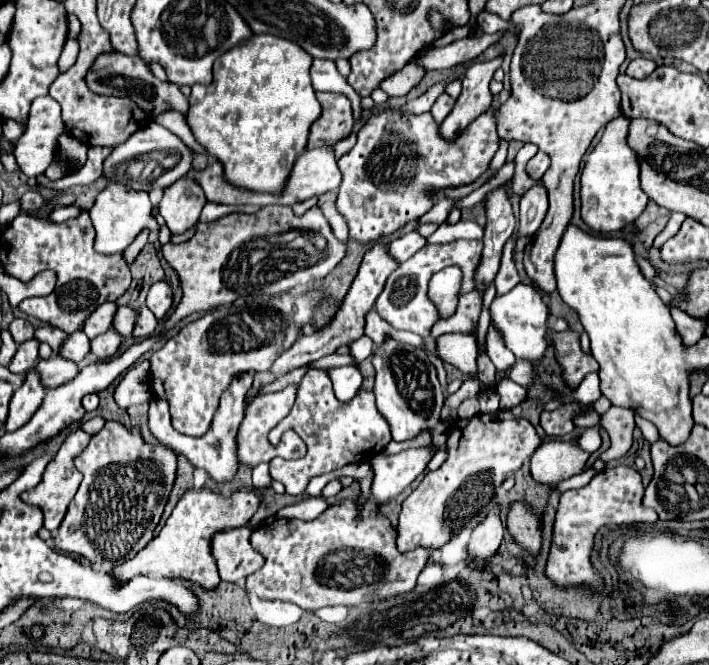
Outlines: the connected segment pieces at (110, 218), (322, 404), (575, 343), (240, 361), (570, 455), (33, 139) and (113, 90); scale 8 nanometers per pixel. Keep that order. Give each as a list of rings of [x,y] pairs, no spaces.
[[[109,181],[107,187],[97,195],[95,205],[89,209],[89,217],[93,221],[93,227],[97,231],[95,237],[95,251],[103,253],[103,255],[111,255],[111,253],[123,253],[133,239],[137,237],[137,233],[145,227],[150,230],[150,242],[154,242],[158,238],[160,225],[149,215],[153,209],[149,195],[145,191],[135,191],[135,189],[127,189],[123,183],[115,183]]]
[[[309,369],[309,373],[303,377],[303,381],[299,385],[297,401],[295,401],[291,413],[271,429],[269,441],[273,445],[277,445],[279,437],[287,429],[293,429],[307,443],[305,457],[301,457],[297,461],[273,459],[269,463],[271,479],[281,481],[289,495],[305,493],[311,477],[341,469],[343,465],[359,461],[363,455],[373,457],[373,455],[381,453],[389,443],[389,425],[375,407],[373,391],[361,389],[349,403],[341,403],[341,401],[337,401],[335,393],[333,393],[333,383],[327,375],[327,369]]]
[[[549,329],[547,341],[555,347],[555,359],[561,367],[561,379],[569,389],[579,387],[587,373],[599,373],[599,363],[591,355],[583,353],[577,331],[555,333]]]
[[[311,289],[305,293],[281,293],[267,299],[265,303],[247,303],[247,305],[221,305],[209,311],[205,317],[187,323],[175,337],[171,337],[161,349],[151,355],[151,393],[157,399],[167,399],[171,405],[171,425],[191,437],[201,437],[209,429],[213,415],[219,407],[219,397],[231,383],[237,373],[243,371],[267,371],[273,361],[287,351],[301,335],[303,327],[311,325],[315,309],[325,301],[325,289]]]
[[[577,439],[545,441],[531,457],[531,475],[539,483],[559,483],[583,471],[587,451],[577,447]]]
[[[49,95],[37,97],[31,105],[27,131],[19,137],[19,145],[15,145],[17,165],[23,175],[35,179],[45,173],[45,169],[53,161],[57,137],[63,131],[65,127],[61,121],[59,103]]]
[[[117,51],[101,53],[95,59],[93,67],[87,71],[85,83],[91,91],[95,91],[99,95],[115,95],[115,97],[133,99],[137,103],[137,107],[141,107],[153,121],[165,111],[179,111],[179,113],[187,115],[187,109],[189,109],[187,97],[179,91],[179,87],[169,81],[159,81],[155,75],[151,75],[149,65],[141,57],[121,55]]]

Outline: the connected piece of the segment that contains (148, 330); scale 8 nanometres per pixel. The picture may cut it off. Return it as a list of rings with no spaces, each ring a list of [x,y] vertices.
[[[143,305],[137,313],[137,321],[135,321],[135,329],[133,329],[133,337],[149,337],[157,327],[157,319],[155,315]]]

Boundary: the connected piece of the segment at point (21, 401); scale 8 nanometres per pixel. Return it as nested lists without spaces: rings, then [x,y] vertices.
[[[29,369],[23,385],[13,393],[9,403],[9,417],[5,423],[7,431],[15,431],[23,427],[33,413],[39,409],[39,405],[45,399],[45,387],[41,383],[41,377],[37,375],[37,369]]]

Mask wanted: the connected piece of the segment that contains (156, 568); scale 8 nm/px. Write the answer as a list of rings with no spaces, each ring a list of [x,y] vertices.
[[[253,485],[239,487],[229,497],[225,497],[223,493],[215,493],[207,487],[189,489],[179,499],[177,507],[173,509],[161,533],[141,553],[137,553],[135,559],[125,561],[121,567],[117,567],[113,575],[119,581],[127,581],[135,575],[151,573],[169,579],[189,579],[199,583],[203,589],[215,589],[219,585],[219,575],[217,575],[215,557],[211,555],[213,535],[221,529],[247,525],[251,517],[257,513],[261,501],[263,501],[263,491]]]

